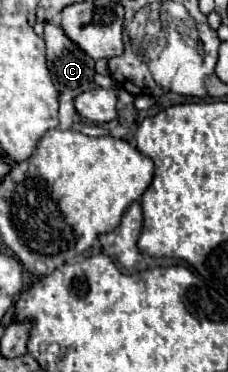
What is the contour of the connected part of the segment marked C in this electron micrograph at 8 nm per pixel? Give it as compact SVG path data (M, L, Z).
M44 23L46 63L60 101L72 101L76 95L92 89L96 65L74 41L68 39L64 29L54 23Z

